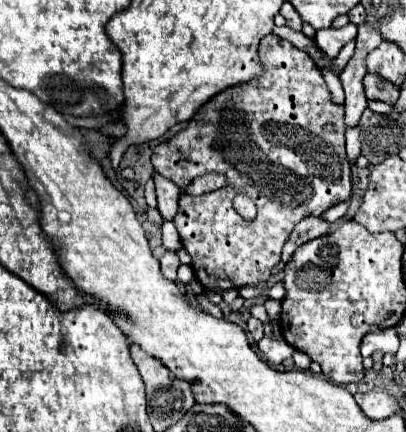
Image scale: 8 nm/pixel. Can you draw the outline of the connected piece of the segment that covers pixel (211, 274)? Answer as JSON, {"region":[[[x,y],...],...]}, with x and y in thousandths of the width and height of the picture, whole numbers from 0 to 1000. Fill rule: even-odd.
{"region":[[[653,81],[643,90],[638,137],[648,146],[648,169],[633,183],[574,197],[534,225],[520,225],[505,243],[495,243],[480,275],[416,326],[392,331],[372,363],[382,396],[451,438],[505,400],[544,400],[564,419],[554,433],[490,456],[446,451],[441,488],[426,502],[451,576],[470,595],[475,632],[510,674],[658,650],[667,623],[692,604],[692,576],[722,525],[741,507],[786,502],[810,479],[865,456],[865,382],[850,359],[845,243],[830,243],[815,229],[815,211],[786,155],[751,118],[682,81]],[[805,289],[820,289],[820,303],[805,303]],[[584,447],[628,465],[628,512],[608,512],[579,488],[574,461]]]}

